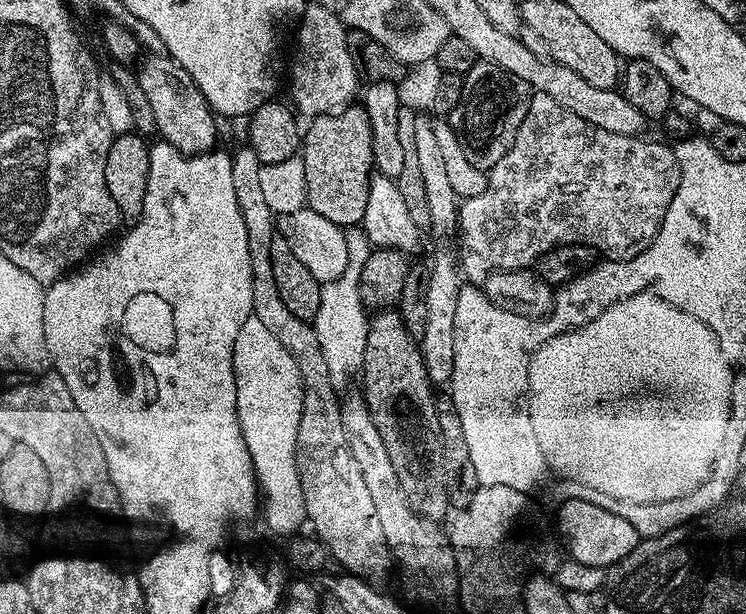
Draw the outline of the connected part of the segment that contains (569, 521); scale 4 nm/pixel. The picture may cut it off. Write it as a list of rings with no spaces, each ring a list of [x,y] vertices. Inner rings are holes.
[[[567,500],[559,505],[560,513],[556,516],[556,524],[560,527],[560,536],[568,547],[567,555],[578,562],[586,562],[586,566],[598,566],[605,570],[612,567],[634,546],[640,543],[642,536],[626,518],[613,514],[602,506],[594,506],[588,500]]]

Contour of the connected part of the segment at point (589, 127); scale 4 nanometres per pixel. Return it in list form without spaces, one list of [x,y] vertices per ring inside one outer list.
[[[537,92],[533,95],[530,106],[526,110],[526,118],[522,118],[522,126],[518,126],[518,134],[514,138],[514,146],[502,154],[502,158],[488,172],[488,185],[478,198],[470,198],[460,205],[460,222],[458,225],[458,263],[462,269],[462,276],[467,283],[480,280],[488,268],[516,268],[516,264],[528,264],[540,248],[548,248],[552,240],[588,240],[588,244],[600,244],[604,252],[612,252],[612,256],[629,256],[634,258],[645,252],[654,242],[662,222],[666,218],[666,210],[670,210],[670,202],[674,202],[674,194],[678,194],[680,185],[681,157],[678,158],[664,144],[656,140],[644,140],[640,136],[627,136],[626,134],[610,134],[610,130],[602,130],[586,118],[578,118],[566,106],[558,106],[554,98],[547,96],[545,92]]]

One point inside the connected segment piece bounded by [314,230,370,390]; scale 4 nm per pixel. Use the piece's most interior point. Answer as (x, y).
(341, 327)

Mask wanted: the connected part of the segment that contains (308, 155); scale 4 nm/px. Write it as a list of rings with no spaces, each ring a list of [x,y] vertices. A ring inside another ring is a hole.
[[[349,106],[331,116],[311,117],[309,124],[312,125],[302,132],[307,207],[322,214],[322,218],[330,218],[338,227],[351,229],[359,225],[366,214],[366,198],[374,175],[370,118],[362,106]]]

